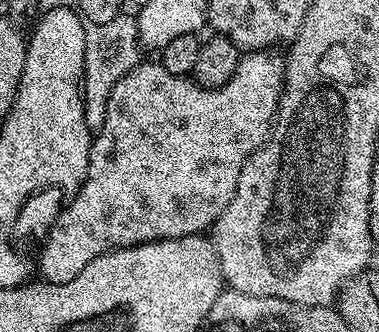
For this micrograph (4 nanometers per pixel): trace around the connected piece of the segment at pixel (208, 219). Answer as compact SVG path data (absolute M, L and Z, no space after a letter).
M248 51L243 54L238 63L238 67L234 71L234 75L222 87L217 89L203 89L196 84L191 76L179 77L178 75L170 75L170 71L166 71L166 67L162 67L155 60L145 60L143 63L135 65L130 71L126 71L126 75L122 75L122 79L118 79L118 83L114 83L114 91L110 91L109 101L106 103L105 121L100 129L95 130L92 146L90 147L90 163L86 171L86 179L81 183L80 188L76 190L74 196L67 202L66 207L61 209L57 215L56 221L50 227L47 236L43 239L40 249L40 269L38 265L38 273L41 273L43 280L49 285L57 285L58 283L70 283L70 279L74 279L74 275L78 275L78 271L82 271L82 267L86 267L86 263L90 263L94 259L98 259L103 253L110 253L113 249L129 249L132 245L145 245L148 241L161 241L162 239L176 239L185 237L186 235L194 235L195 233L203 234L205 231L211 230L216 224L218 215L222 215L222 211L226 211L226 207L230 207L230 199L234 199L234 191L238 187L238 175L242 171L242 167L246 163L246 159L250 159L250 155L254 151L258 151L260 146L268 140L268 134L272 132L272 126L276 119L276 108L280 102L280 96L284 90L284 62L285 58L280 57L276 51Z

